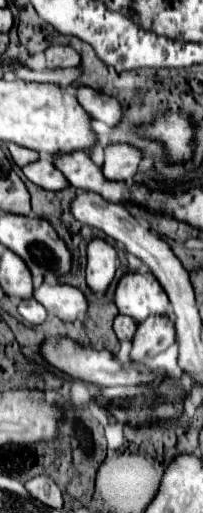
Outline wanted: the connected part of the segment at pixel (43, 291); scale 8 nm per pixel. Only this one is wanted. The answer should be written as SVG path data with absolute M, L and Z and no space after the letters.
M43 284L35 290L33 298L37 298L51 316L57 316L63 322L75 322L83 312L87 312L85 294L69 284Z

